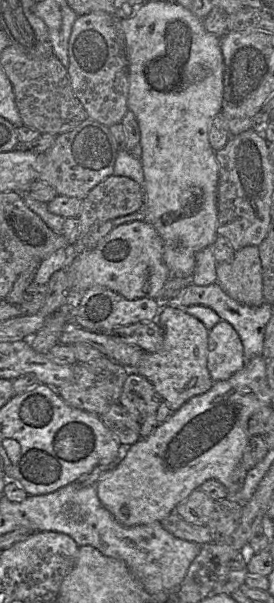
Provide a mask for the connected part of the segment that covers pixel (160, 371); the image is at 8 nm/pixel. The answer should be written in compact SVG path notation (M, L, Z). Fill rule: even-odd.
M164 305L156 318L164 333L162 348L157 352L145 352L142 359L134 367L129 369L146 377L154 385L156 391L163 397L173 411L177 411L192 397L207 392L215 383L207 366L208 337L210 330L194 316L188 314L182 308Z

